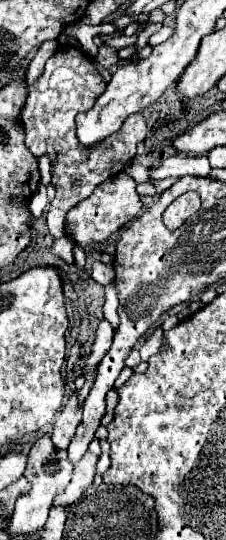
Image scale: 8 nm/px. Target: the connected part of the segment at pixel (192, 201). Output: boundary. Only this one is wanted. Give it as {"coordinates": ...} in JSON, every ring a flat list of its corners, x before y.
{"coordinates":[[186,191,168,205,162,216,163,223,168,229,176,229,198,209,200,209,200,195,196,191]]}

